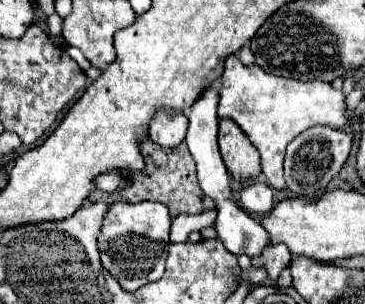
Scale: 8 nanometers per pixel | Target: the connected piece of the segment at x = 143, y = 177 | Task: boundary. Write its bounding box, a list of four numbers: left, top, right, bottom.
[117,137,215,217]

